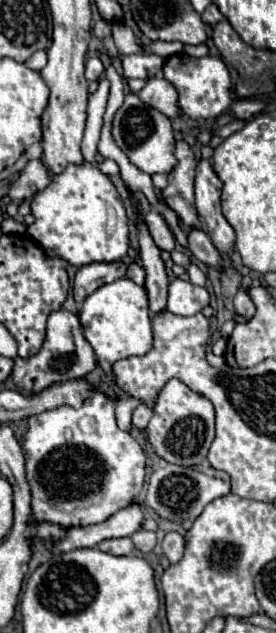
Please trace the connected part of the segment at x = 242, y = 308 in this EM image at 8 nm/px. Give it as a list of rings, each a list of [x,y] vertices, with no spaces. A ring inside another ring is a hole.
[[[243,276],[243,281],[241,282],[241,286],[239,286],[239,292],[235,294],[235,302],[233,302],[237,314],[243,316],[243,318],[251,318],[255,314],[255,304],[253,304],[253,300],[249,296],[249,288],[251,288],[251,285],[252,278]]]

